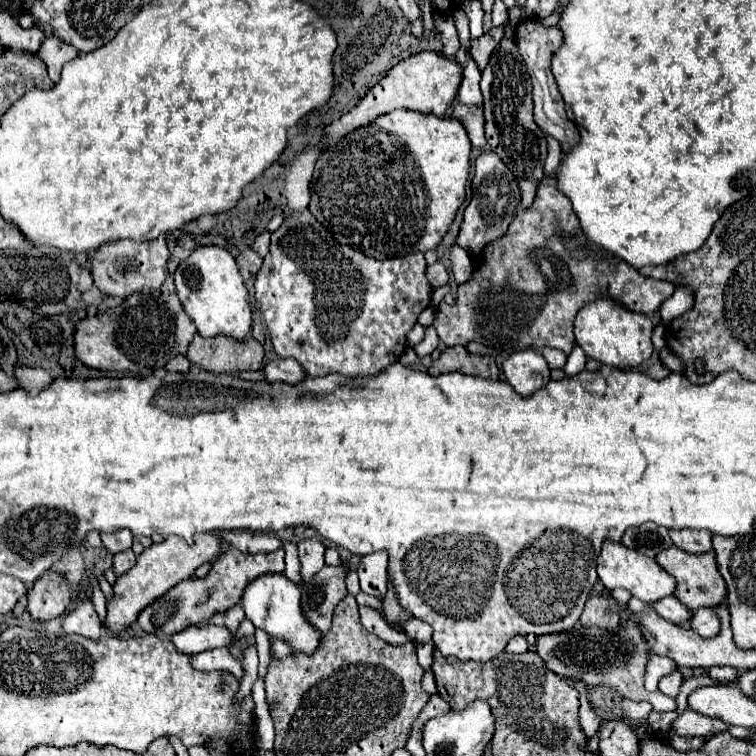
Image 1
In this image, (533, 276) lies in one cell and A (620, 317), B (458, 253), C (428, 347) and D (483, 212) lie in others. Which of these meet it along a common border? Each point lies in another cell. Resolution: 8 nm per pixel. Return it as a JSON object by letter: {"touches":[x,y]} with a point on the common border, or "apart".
{"A":{"touches":[593,302]},"B":{"touches":[471,275]},"C":{"touches":[435,332]},"D":{"touches":[501,236]}}

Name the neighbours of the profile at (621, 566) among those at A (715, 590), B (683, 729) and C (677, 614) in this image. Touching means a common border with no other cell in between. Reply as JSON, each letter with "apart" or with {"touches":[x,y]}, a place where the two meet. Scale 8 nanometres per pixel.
{"A":{"touches":[668,574]},"B":"apart","C":{"touches":[662,598]}}

